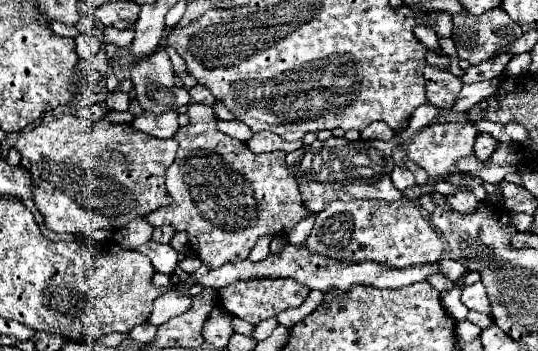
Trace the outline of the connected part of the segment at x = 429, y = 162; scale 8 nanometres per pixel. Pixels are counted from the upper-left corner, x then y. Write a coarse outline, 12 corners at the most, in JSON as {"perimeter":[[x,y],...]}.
{"perimeter":[[471,122],[423,128],[407,158],[431,180],[451,174],[473,154]]}

